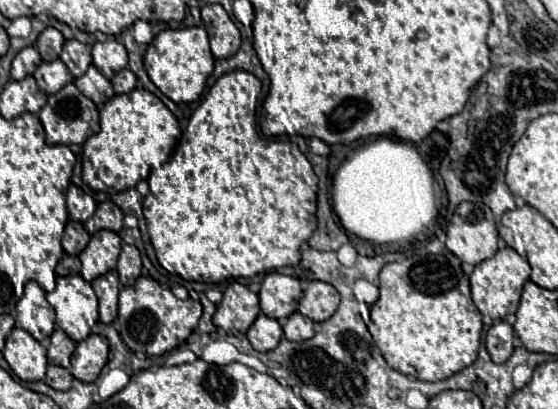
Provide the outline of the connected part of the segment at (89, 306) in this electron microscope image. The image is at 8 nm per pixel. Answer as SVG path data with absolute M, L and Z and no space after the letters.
M68 275L56 279L56 289L46 295L48 303L54 307L56 326L62 329L72 341L84 341L92 333L92 325L98 323L98 299L92 287L80 275Z

